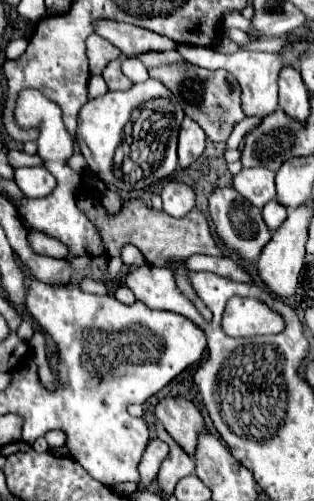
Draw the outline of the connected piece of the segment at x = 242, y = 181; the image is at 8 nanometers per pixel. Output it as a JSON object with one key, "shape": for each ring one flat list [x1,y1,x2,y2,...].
{"shape":[[244,168,234,176,234,188,256,208,264,208,276,197,275,173,266,168]]}

